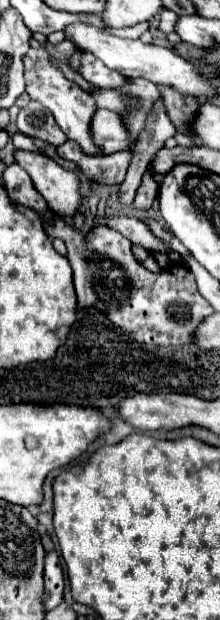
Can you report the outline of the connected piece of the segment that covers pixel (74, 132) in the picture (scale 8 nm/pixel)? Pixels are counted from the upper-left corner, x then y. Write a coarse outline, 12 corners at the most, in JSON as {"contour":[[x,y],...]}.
{"contour":[[44,46],[26,54],[30,98],[84,154],[104,156],[90,130],[94,98],[50,64]]}

